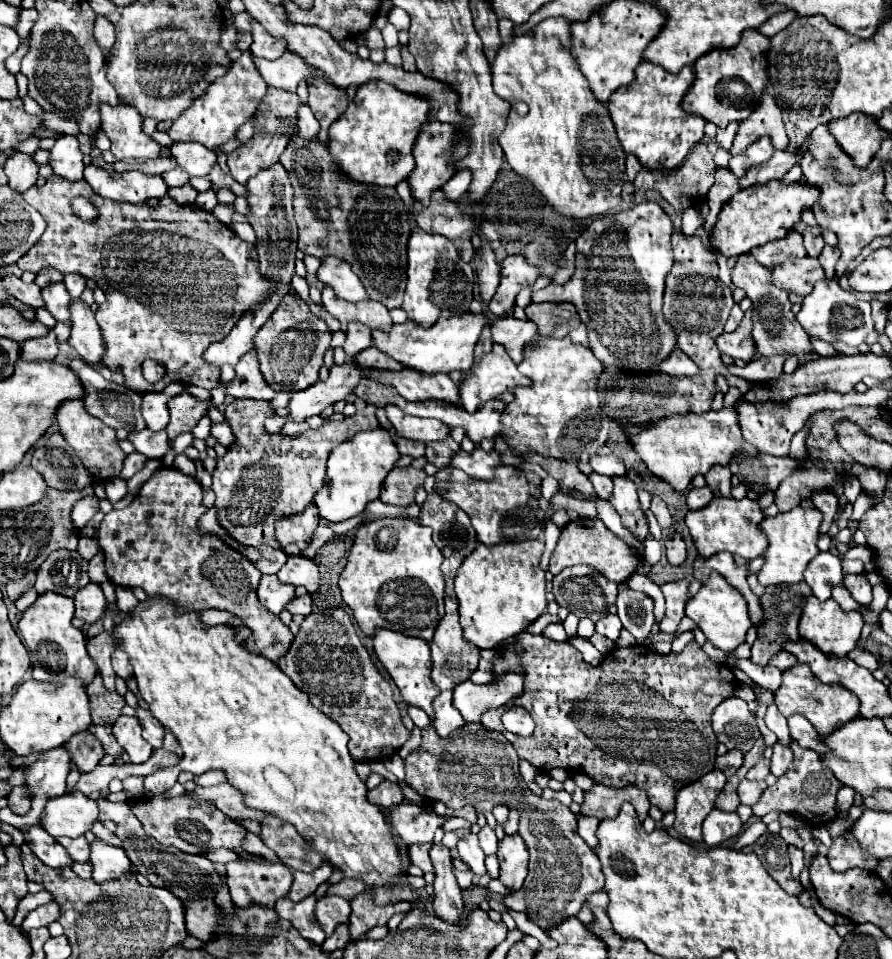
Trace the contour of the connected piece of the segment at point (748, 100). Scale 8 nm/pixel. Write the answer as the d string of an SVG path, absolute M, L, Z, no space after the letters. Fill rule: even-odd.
M746 30L734 48L716 48L698 58L694 64L696 80L684 96L682 108L720 128L726 128L732 120L746 120L768 88L768 48L770 38L758 30Z

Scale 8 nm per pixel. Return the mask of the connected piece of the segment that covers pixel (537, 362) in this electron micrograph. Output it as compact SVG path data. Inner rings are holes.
M536 336L534 344L524 348L524 360L518 364L520 372L532 380L530 388L522 388L514 392L514 402L510 402L502 412L504 430L502 436L506 444L516 454L536 452L542 456L562 458L566 462L588 462L588 458L598 452L600 446L606 444L610 418L602 416L600 406L600 390L598 378L604 374L604 364L594 356L594 352L586 346L572 344L570 338L554 338L554 336Z

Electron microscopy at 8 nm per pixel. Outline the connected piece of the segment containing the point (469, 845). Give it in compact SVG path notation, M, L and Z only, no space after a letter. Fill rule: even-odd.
M468 834L464 840L460 840L456 850L458 850L458 856L462 858L462 862L466 862L476 876L484 876L486 874L484 852L478 846L478 838L474 834Z

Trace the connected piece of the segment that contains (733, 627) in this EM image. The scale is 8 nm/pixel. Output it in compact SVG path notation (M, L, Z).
M712 572L710 580L700 588L700 592L688 600L686 616L696 622L696 626L706 634L706 638L724 652L734 652L740 644L746 642L746 632L752 628L752 620L748 616L748 604L744 604L744 596L732 588L724 580L724 576Z

